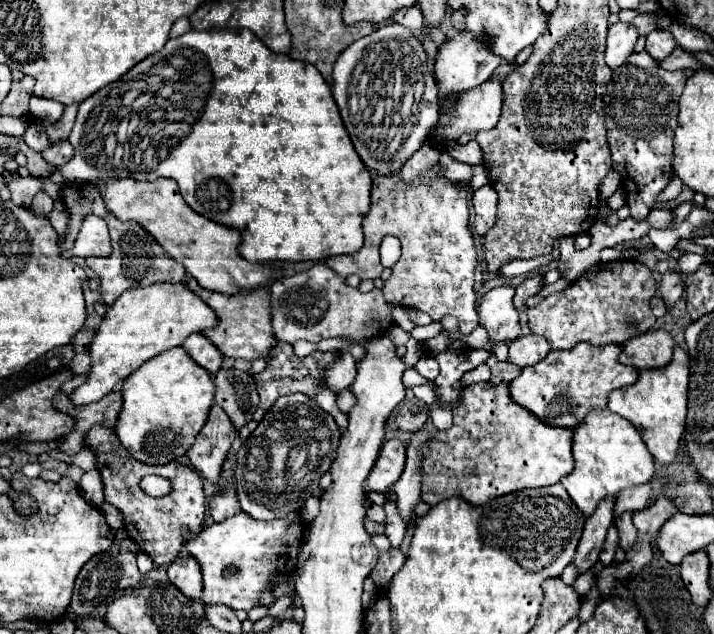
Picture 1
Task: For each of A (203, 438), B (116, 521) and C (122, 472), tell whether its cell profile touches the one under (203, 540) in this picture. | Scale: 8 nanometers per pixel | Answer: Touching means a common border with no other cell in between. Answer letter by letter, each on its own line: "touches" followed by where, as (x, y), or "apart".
A: apart
B: apart
C: touches (198, 533)

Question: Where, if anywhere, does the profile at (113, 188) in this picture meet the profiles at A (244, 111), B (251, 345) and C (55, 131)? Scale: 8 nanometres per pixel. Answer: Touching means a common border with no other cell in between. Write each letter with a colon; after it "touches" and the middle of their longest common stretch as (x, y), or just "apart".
A: touches (192, 210)
B: touches (221, 292)
C: apart

